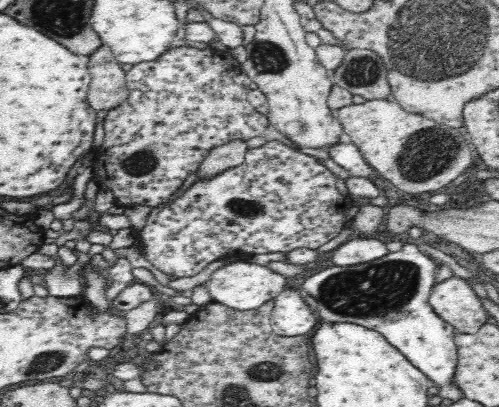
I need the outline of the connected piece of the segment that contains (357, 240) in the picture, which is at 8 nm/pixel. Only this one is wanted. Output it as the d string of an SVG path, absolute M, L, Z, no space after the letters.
M355 236L352 240L345 241L334 249L332 264L341 267L367 263L386 256L386 253L388 253L386 243L364 236Z

